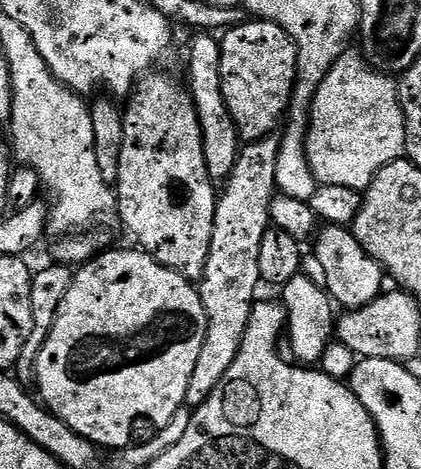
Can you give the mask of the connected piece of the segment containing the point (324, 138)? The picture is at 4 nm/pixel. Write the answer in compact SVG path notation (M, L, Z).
M345 51L334 67L330 67L314 95L306 148L311 171L319 184L350 187L361 193L365 191L377 171L392 161L401 160L404 153L404 112L400 110L397 82L389 74L372 68L363 53Z

